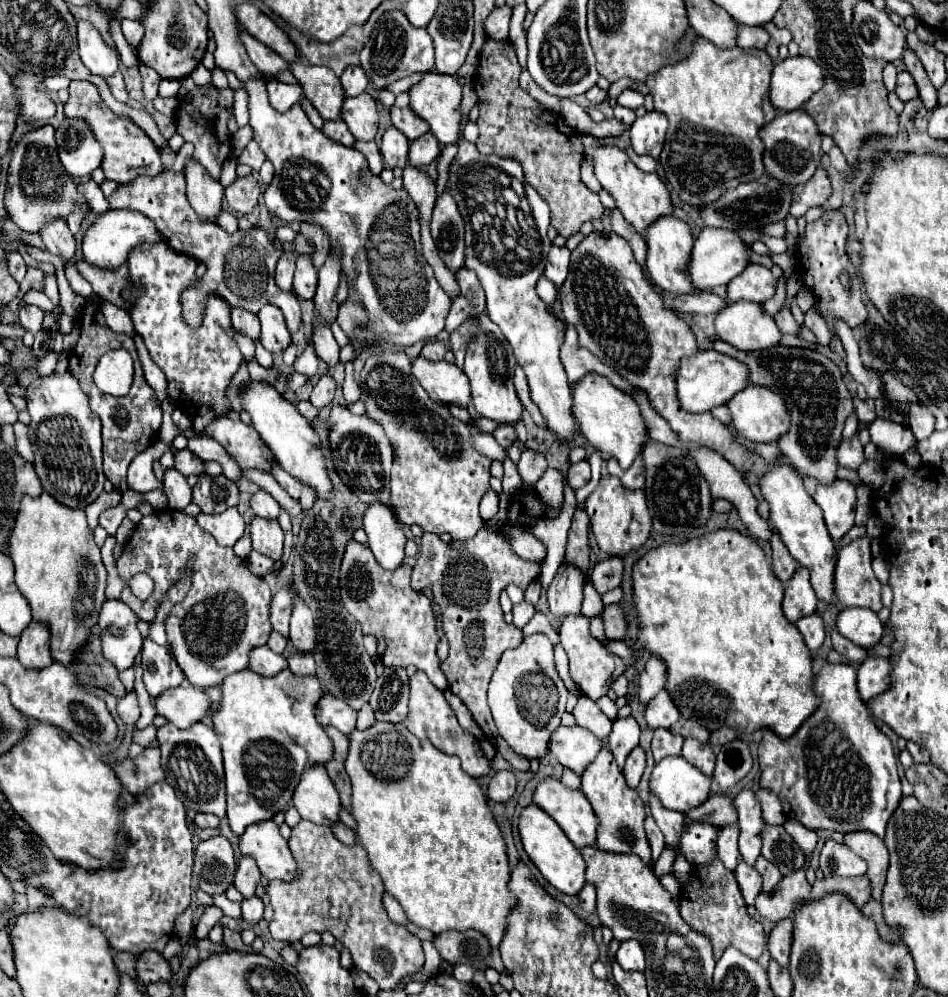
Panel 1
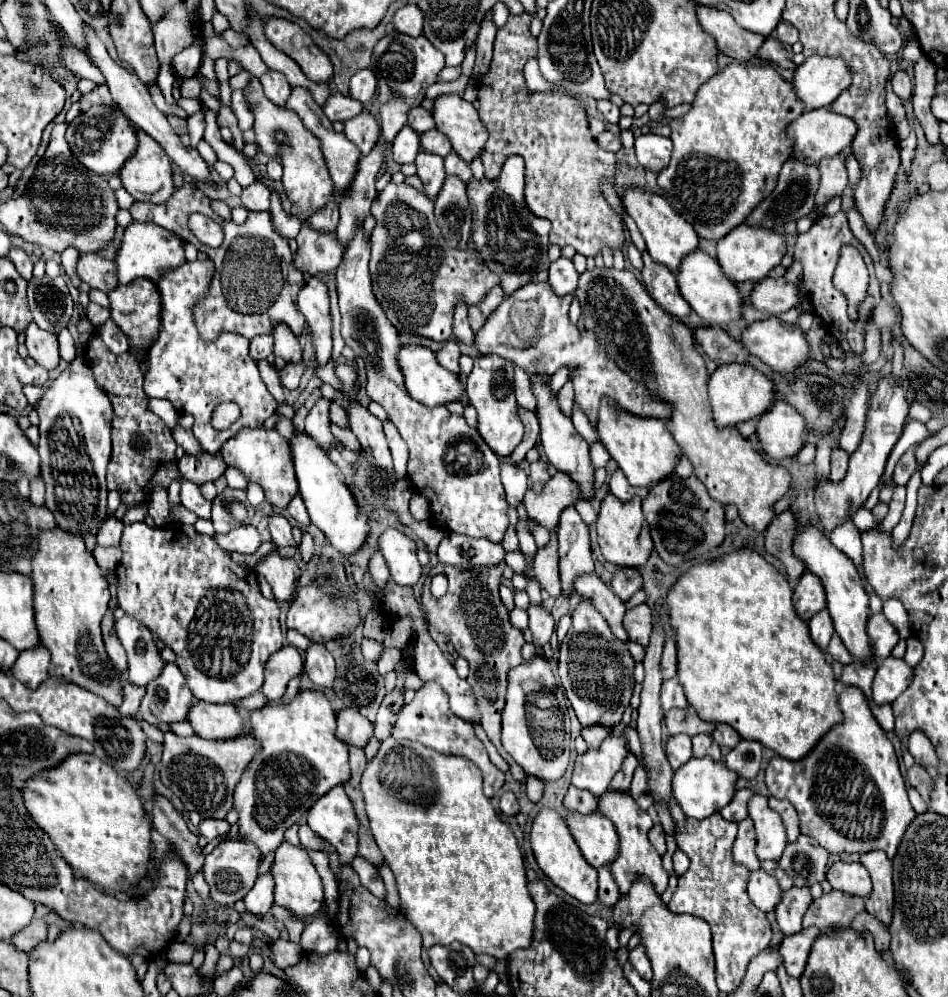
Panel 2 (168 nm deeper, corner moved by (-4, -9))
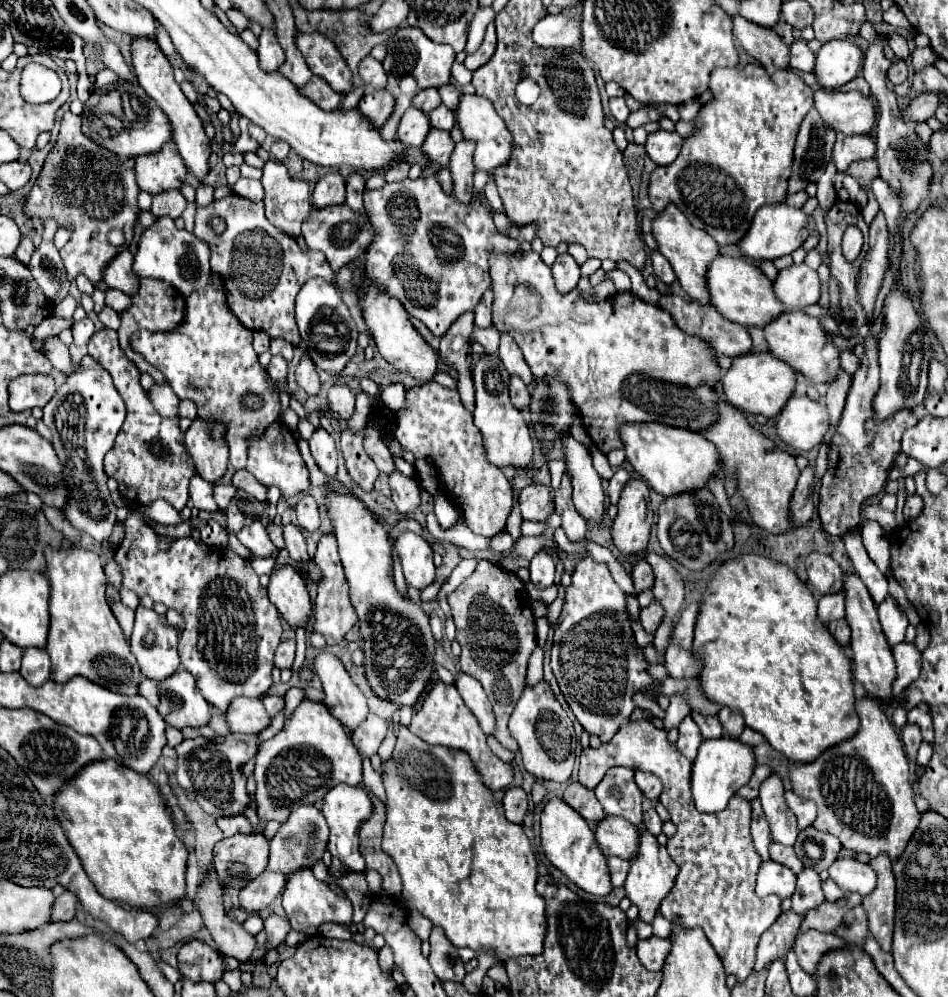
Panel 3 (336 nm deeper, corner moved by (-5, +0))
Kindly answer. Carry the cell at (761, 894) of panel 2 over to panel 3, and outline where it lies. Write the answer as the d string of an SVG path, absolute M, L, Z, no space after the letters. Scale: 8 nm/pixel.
M762 861L762 869L758 871L756 893L758 897L776 895L780 899L790 899L796 887L796 875L782 863Z

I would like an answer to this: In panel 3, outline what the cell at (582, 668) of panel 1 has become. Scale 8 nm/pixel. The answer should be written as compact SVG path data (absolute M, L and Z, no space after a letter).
M580 557L574 573L572 573L572 585L566 591L564 609L560 613L560 619L554 627L554 641L552 641L552 671L558 679L560 691L564 693L572 713L582 723L582 727L588 733L598 735L602 741L610 741L612 735L618 731L622 723L628 721L630 713L634 711L632 695L650 687L654 681L646 675L646 659L642 655L642 649L636 645L628 615L624 609L624 591L612 581L608 567L602 563L592 561L592 557Z

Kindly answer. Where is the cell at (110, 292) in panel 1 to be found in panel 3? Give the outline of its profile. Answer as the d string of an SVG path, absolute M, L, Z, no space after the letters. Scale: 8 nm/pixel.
M140 279L140 287L134 295L130 295L132 303L128 309L124 309L120 313L120 329L118 329L118 337L120 337L120 347L124 349L126 357L130 357L130 361L144 373L152 375L152 379L156 383L164 383L164 375L160 371L156 371L140 353L134 353L134 349L130 349L130 335L134 335L136 331L140 329L146 329L146 331L152 331L152 333L158 333L158 331L168 331L168 329L174 329L182 317L184 317L184 295L178 293L170 283L166 281L160 281L160 279Z

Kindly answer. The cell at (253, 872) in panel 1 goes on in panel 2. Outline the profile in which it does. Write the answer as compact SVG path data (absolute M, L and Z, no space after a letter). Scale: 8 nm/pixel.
M305 690L299 692L289 704L269 704L263 710L251 712L251 728L257 740L261 742L261 760L259 764L249 764L241 776L241 782L235 790L235 808L239 810L239 826L243 840L255 842L265 856L271 850L277 850L283 842L283 832L299 822L309 808L325 796L331 788L341 786L349 780L349 752L347 744L335 736L335 714L329 700L321 692Z

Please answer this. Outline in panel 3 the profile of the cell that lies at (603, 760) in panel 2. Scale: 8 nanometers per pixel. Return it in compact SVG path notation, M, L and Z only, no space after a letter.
M646 719L622 725L622 729L618 729L618 733L598 749L582 749L578 781L584 787L594 789L606 771L616 765L630 767L634 771L650 771L664 783L660 803L668 809L672 823L676 825L676 835L668 839L666 849L680 871L672 893L660 905L660 913L668 921L678 917L686 927L702 927L722 959L726 973L734 975L736 981L746 981L754 967L754 949L760 935L782 913L778 897L770 895L760 899L754 893L756 873L762 859L750 839L750 803L734 795L726 809L718 813L696 811L690 793L692 763L666 739L664 729L656 729Z

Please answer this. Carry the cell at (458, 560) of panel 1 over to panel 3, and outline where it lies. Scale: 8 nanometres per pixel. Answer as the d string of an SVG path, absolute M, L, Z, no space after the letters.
M478 561L474 573L448 595L448 605L456 623L456 641L462 647L460 669L478 679L494 707L496 731L494 737L512 753L518 751L516 741L508 733L508 717L526 685L528 657L536 647L534 615L524 583L516 573L502 571L490 561Z

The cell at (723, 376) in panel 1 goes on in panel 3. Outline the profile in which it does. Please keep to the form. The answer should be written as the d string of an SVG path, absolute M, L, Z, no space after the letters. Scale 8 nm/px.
M746 353L740 355L732 361L730 369L724 373L722 379L724 385L724 395L726 401L736 407L742 409L744 413L760 413L766 419L772 419L780 413L780 409L786 405L786 401L790 399L792 391L794 391L794 369L790 365L786 365L784 361L772 357L770 353Z

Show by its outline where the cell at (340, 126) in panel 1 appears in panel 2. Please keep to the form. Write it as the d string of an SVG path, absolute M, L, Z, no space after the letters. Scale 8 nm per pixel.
M367 110L357 114L357 118L351 118L345 122L345 136L361 150L361 154L369 154L369 150L375 146L379 138L379 122L375 116Z

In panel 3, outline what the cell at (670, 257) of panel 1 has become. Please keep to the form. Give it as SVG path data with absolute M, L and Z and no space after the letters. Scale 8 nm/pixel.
M720 255L716 257L706 271L706 285L708 285L708 297L710 297L710 305L726 319L740 323L744 327L764 327L766 321L782 315L784 305L774 297L772 291L772 281L766 279L760 269L746 261L746 259L734 259L734 257L726 257Z

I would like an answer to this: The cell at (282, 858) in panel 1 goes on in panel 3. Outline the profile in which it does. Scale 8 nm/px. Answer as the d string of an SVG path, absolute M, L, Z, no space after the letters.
M298 869L298 873L290 873L286 877L286 887L282 893L282 907L286 911L286 917L292 925L292 929L300 931L300 933L308 933L308 935L314 935L316 929L328 921L350 923L352 913L354 913L350 899L346 899L346 897L338 899L338 895L334 895L324 881L318 881L314 877L312 869Z

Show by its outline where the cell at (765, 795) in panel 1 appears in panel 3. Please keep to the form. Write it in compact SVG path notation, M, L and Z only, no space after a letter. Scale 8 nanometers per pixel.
M792 791L784 793L784 799L788 803L788 807L792 809L792 813L798 819L798 829L806 829L812 825L812 821L816 819L816 805L812 801L806 801L798 795L794 795Z

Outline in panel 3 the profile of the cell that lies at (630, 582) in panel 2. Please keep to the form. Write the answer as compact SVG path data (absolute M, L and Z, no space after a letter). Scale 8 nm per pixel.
M640 559L634 567L632 567L632 583L634 583L634 589L640 593L644 589L650 589L652 583L654 583L654 575L652 575L652 567L646 559Z

